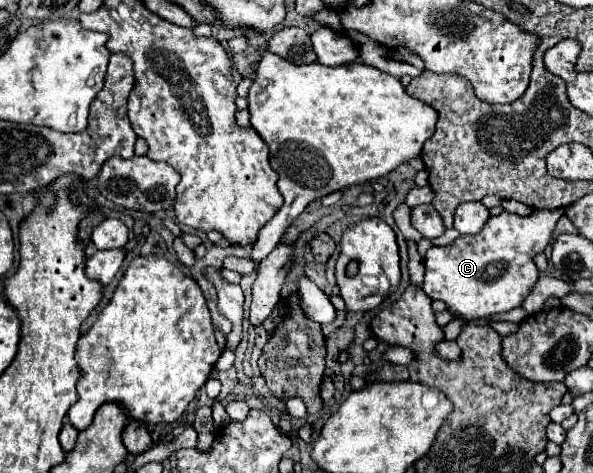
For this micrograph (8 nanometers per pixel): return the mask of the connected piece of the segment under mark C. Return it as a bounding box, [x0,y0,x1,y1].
[423,208,563,318]

